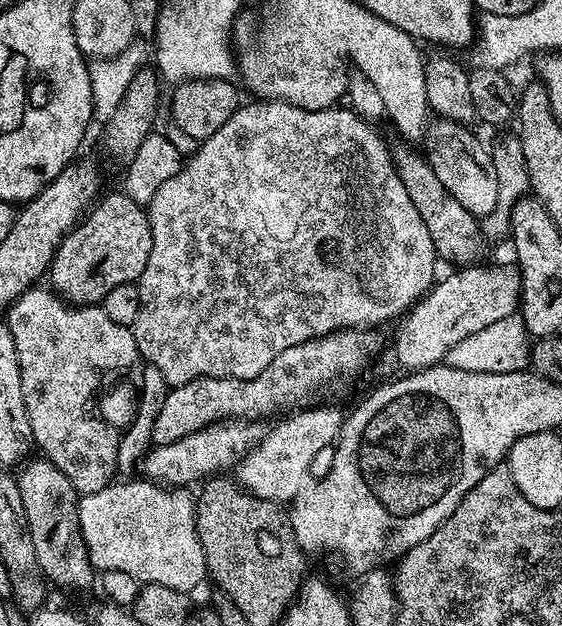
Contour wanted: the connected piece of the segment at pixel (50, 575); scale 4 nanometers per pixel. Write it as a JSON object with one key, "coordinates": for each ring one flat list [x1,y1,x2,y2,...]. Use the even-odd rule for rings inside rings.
{"coordinates":[[33,457,16,472,19,494,23,496,23,513,35,544,37,570,50,584,85,591,95,583,91,565,77,520,77,491,67,481,63,469,44,457],[22,470,22,471,21,471],[53,582,53,583,52,583]]}

